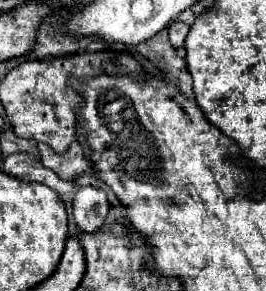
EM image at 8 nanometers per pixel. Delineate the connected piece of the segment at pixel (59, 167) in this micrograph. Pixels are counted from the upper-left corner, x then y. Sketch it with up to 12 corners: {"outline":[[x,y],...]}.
{"outline":[[40,142],[44,168],[62,180],[76,180],[92,166],[78,142],[56,154]]}

